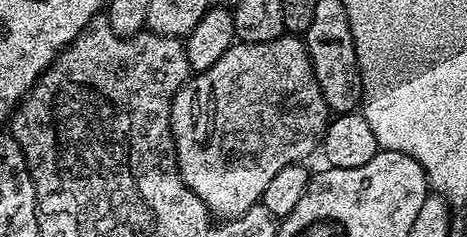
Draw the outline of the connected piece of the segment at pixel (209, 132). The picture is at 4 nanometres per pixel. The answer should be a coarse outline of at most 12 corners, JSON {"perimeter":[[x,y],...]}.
{"perimeter":[[303,38],[237,41],[172,102],[217,220],[321,146]]}

